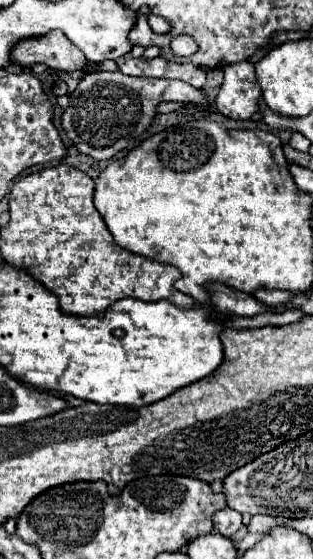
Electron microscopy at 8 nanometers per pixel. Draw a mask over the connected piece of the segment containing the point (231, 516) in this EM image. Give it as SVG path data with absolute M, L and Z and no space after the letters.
M226 508L226 510L220 510L218 514L214 514L212 522L214 522L214 530L224 534L226 538L232 538L244 526L242 524L242 514L232 510L232 508Z

